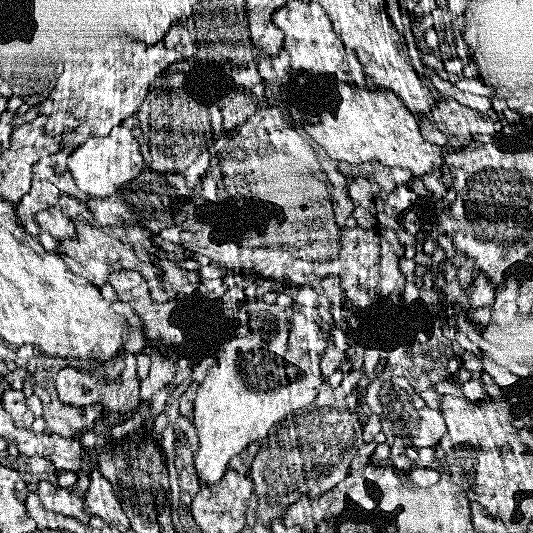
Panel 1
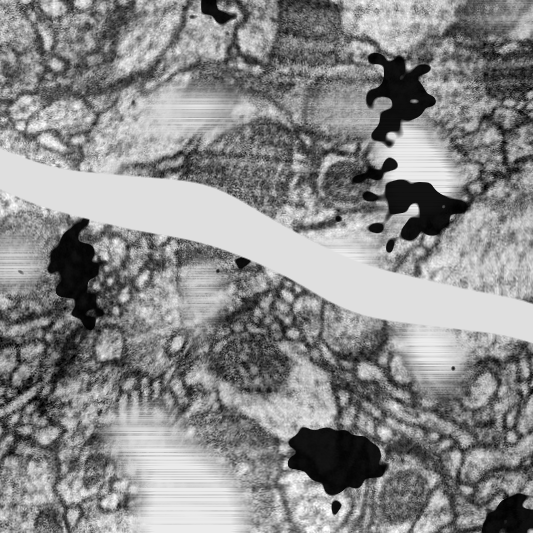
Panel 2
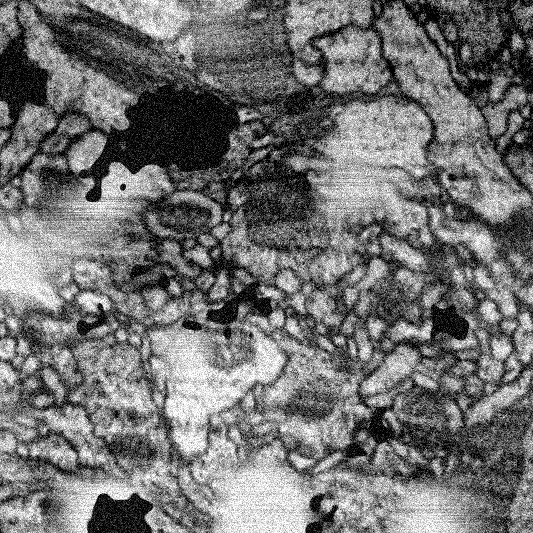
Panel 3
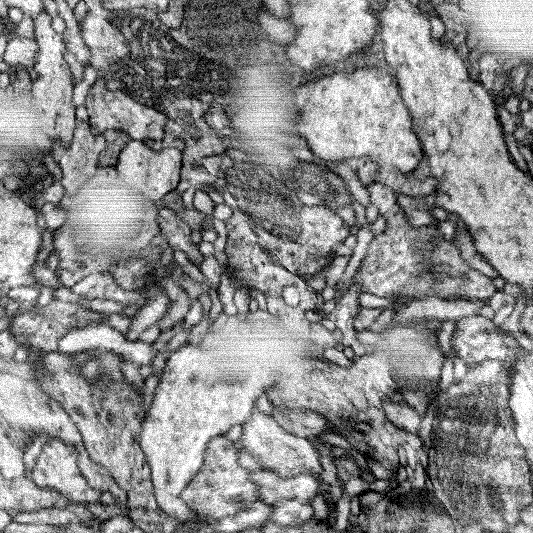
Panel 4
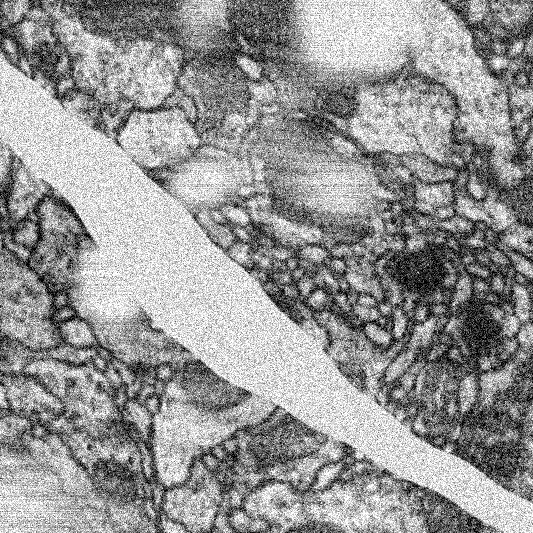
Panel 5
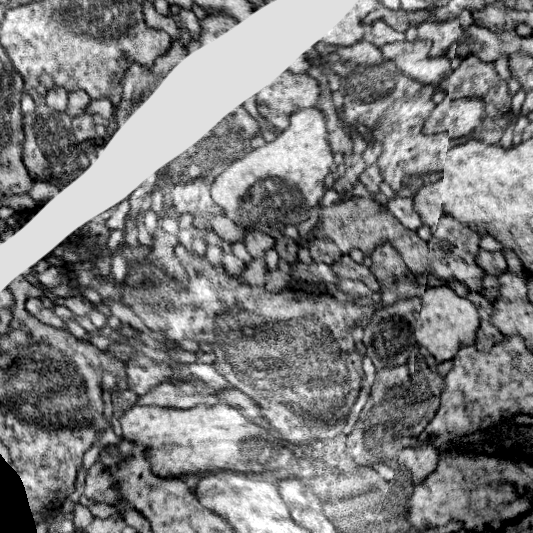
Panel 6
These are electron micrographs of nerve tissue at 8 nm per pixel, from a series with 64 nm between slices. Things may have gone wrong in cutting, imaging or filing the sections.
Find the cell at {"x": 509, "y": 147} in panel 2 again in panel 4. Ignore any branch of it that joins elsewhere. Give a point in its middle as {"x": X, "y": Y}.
{"x": 52, "y": 95}

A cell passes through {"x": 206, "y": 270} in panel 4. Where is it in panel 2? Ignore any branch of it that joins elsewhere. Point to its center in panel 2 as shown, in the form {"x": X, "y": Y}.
{"x": 308, "y": 325}

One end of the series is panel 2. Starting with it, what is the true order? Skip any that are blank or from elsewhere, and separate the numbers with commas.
2, 1, 6, 5, 3, 4

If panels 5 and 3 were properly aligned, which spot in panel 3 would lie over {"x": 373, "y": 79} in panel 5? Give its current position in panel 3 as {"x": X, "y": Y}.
{"x": 364, "y": 100}

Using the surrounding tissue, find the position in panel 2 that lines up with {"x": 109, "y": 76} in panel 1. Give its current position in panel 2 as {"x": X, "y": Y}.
{"x": 434, "y": 76}

